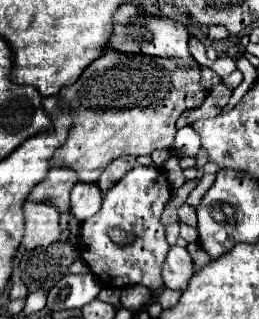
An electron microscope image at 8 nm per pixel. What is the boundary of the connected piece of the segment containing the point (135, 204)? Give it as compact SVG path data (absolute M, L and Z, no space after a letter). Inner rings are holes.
M137 165L105 193L103 207L81 223L81 259L89 265L101 285L117 289L127 285L145 285L151 291L163 287L161 265L165 263L165 253L169 253L169 243L165 239L161 215L171 195L171 186L161 169ZM111 227L125 229L133 235L133 241L129 245L113 243L107 235Z

